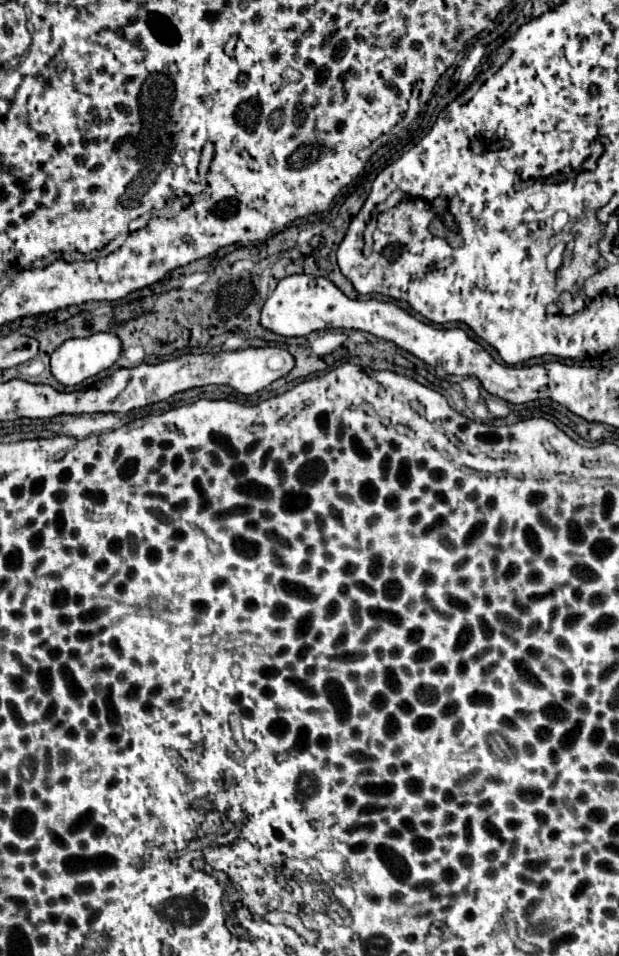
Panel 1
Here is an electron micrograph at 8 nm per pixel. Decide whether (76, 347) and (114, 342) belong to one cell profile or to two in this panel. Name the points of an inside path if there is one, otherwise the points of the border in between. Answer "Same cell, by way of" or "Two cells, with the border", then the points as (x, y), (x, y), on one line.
Same cell, by way of (95, 344)

